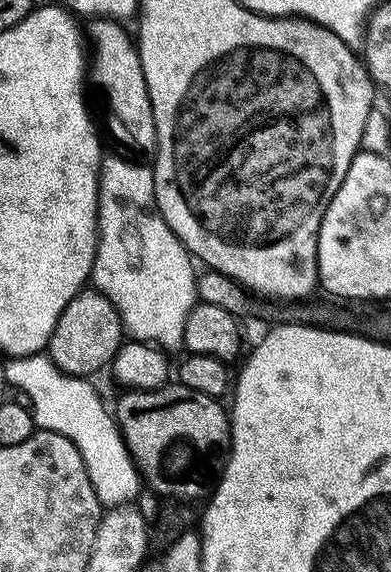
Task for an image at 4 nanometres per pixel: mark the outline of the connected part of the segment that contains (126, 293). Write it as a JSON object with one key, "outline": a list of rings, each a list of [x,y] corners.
{"outline":[[[118,157],[103,160],[98,251],[90,281],[116,307],[129,338],[153,343],[166,351],[180,349],[187,321],[200,303],[197,264],[166,221],[157,215],[153,170]]]}

